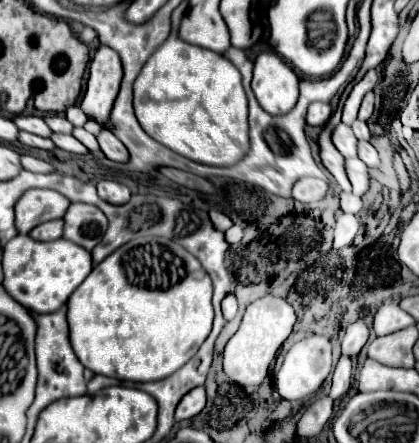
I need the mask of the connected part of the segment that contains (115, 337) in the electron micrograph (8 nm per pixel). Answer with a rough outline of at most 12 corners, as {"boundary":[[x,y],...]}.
{"boundary":[[166,237],[70,295],[86,369],[160,381],[212,331],[212,279]]}

